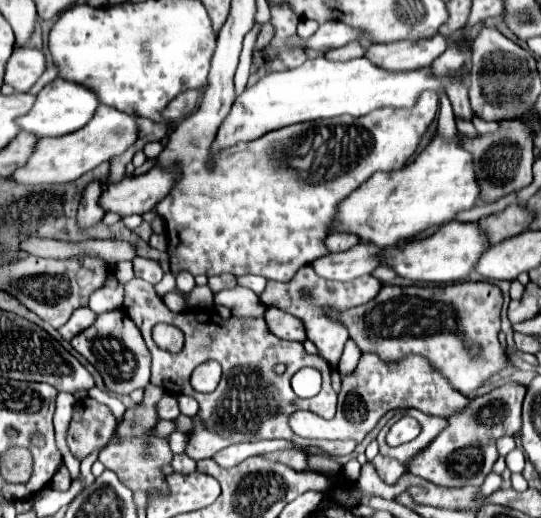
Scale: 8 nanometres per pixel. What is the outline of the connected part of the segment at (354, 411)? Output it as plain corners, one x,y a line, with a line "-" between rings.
361,354
357,368
343,376
341,390
339,390
339,404
337,414
333,420
327,420
323,426
323,438
327,440
347,440
353,438
361,442
369,430
375,428
381,416
385,416
389,410
405,410
405,408
417,408
431,416
447,418
447,414
455,414
455,410
461,410
467,406
467,398
459,394
451,386
451,382
423,356
409,354
397,362
385,362
377,354

